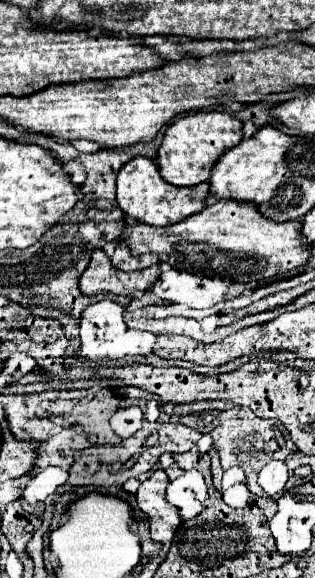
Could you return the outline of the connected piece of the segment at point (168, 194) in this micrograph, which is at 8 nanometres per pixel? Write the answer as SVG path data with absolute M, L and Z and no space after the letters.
M135 157L129 161L119 177L117 177L117 203L125 215L135 217L139 223L147 223L153 227L167 227L179 223L193 213L205 209L205 199L209 195L209 183L201 183L195 187L175 187L161 179L159 169L149 157Z

